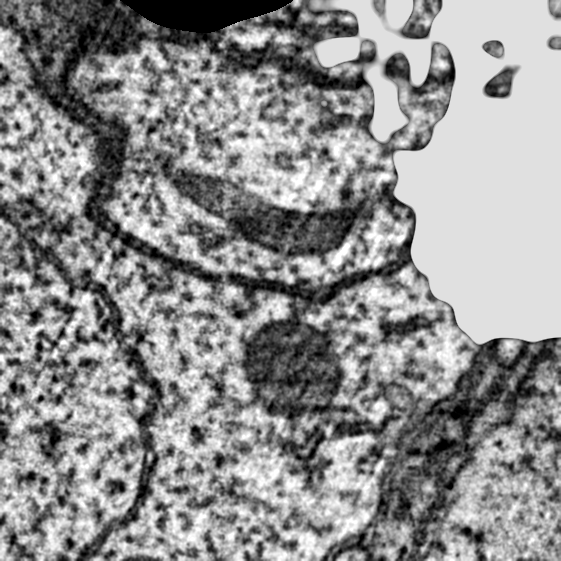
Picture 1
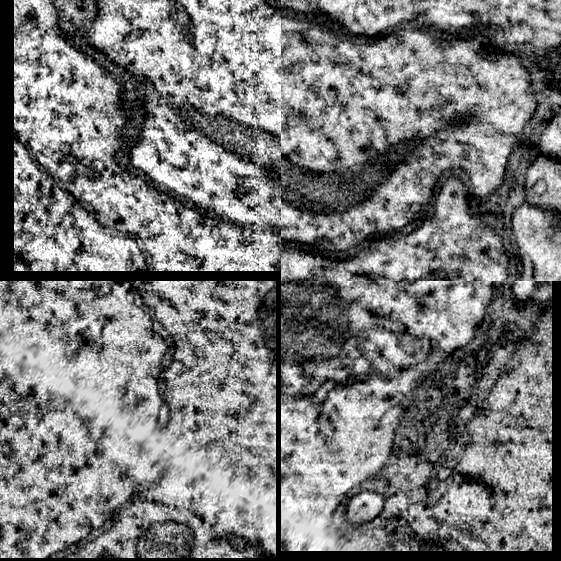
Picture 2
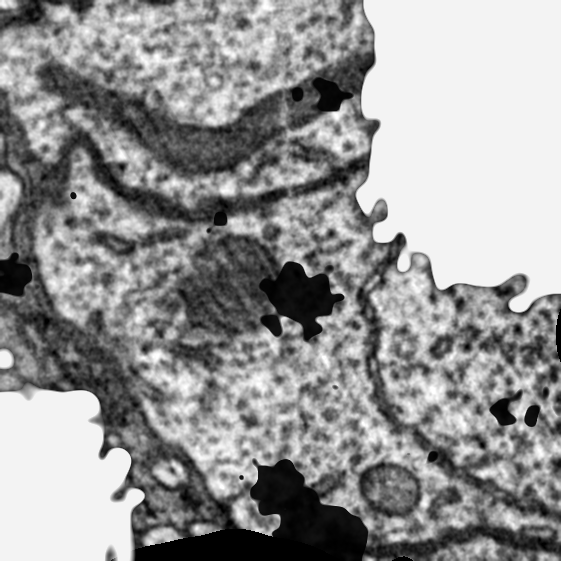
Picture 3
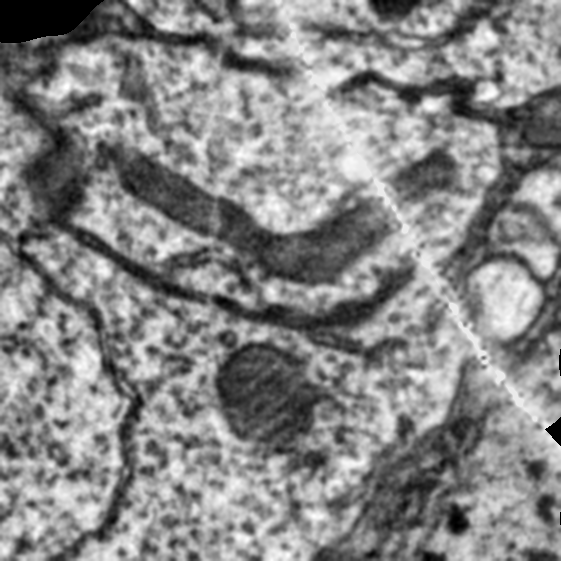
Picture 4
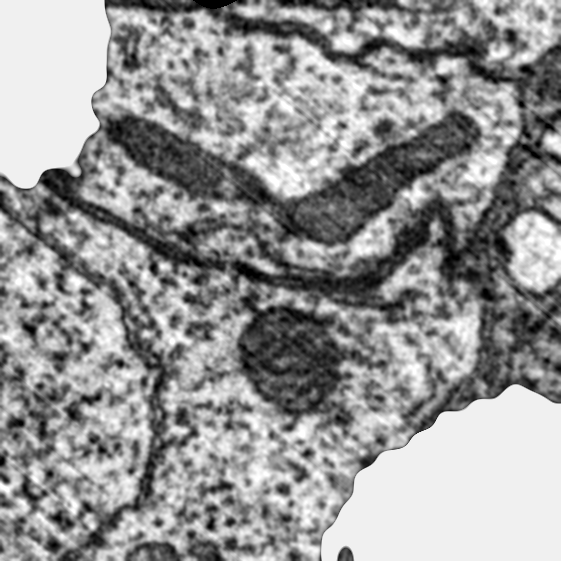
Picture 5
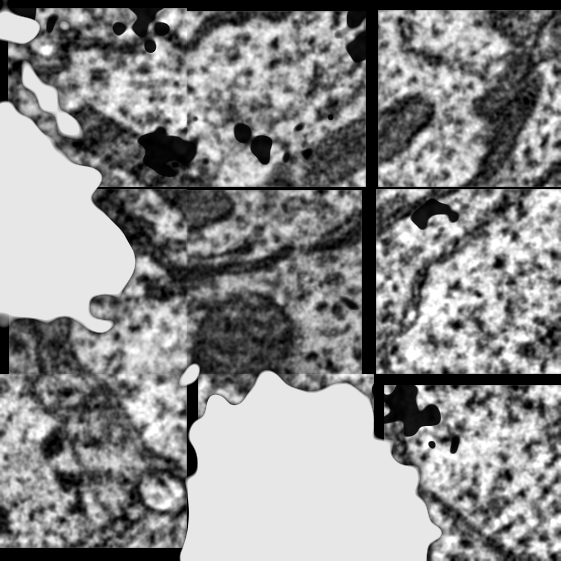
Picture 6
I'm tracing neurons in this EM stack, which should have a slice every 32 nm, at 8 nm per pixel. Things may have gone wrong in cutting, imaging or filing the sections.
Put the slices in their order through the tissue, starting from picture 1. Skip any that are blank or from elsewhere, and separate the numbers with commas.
1, 2, 3, 4, 5, 6

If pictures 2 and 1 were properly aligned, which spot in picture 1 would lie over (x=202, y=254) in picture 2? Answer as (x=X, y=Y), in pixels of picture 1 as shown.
(x=168, y=306)

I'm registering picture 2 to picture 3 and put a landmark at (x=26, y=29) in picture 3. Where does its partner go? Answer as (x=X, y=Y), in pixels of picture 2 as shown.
(x=499, y=63)

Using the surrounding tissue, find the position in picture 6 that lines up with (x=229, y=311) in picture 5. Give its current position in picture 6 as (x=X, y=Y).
(x=298, y=294)

